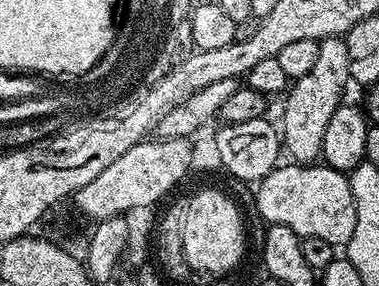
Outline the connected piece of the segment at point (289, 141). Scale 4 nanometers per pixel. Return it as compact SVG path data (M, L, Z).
M344 36L326 37L319 44L319 55L315 55L315 63L307 75L296 78L288 86L284 94L285 114L279 120L279 136L286 154L290 153L297 163L313 163L321 157L323 135L327 131L327 123L331 115L343 104L341 97L345 88L350 88L347 71L347 43Z

